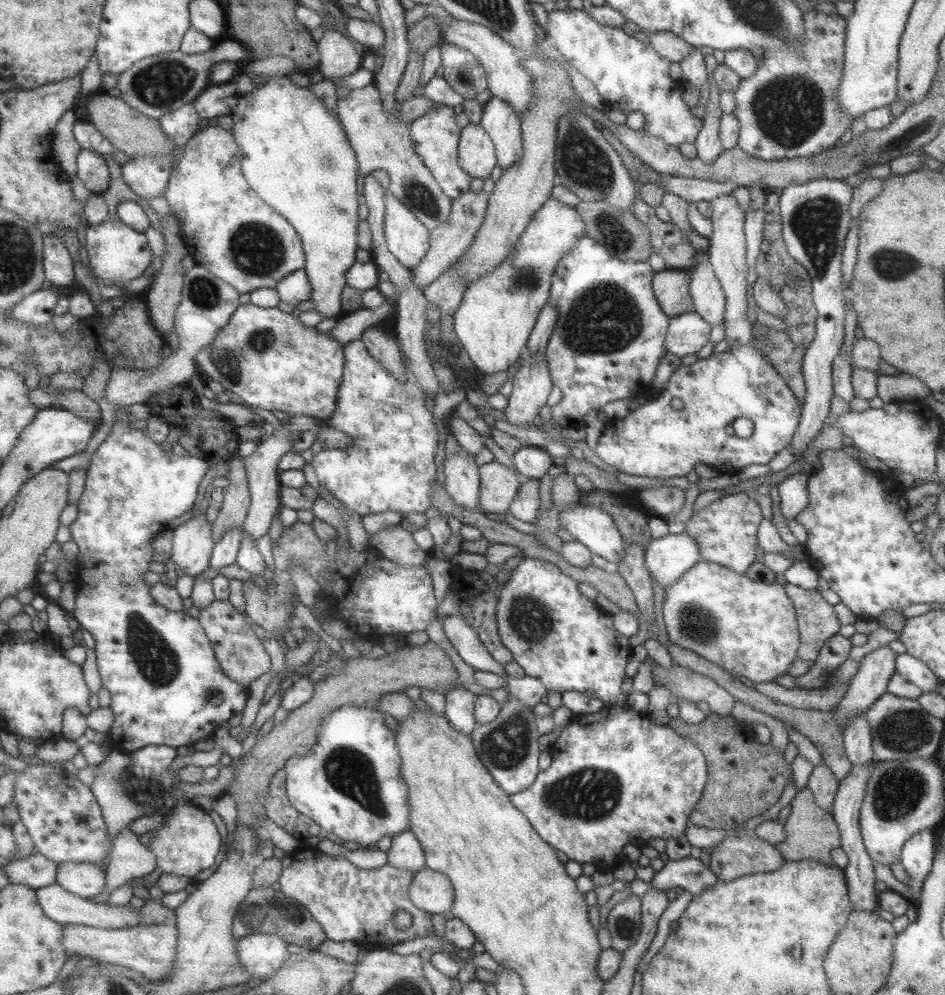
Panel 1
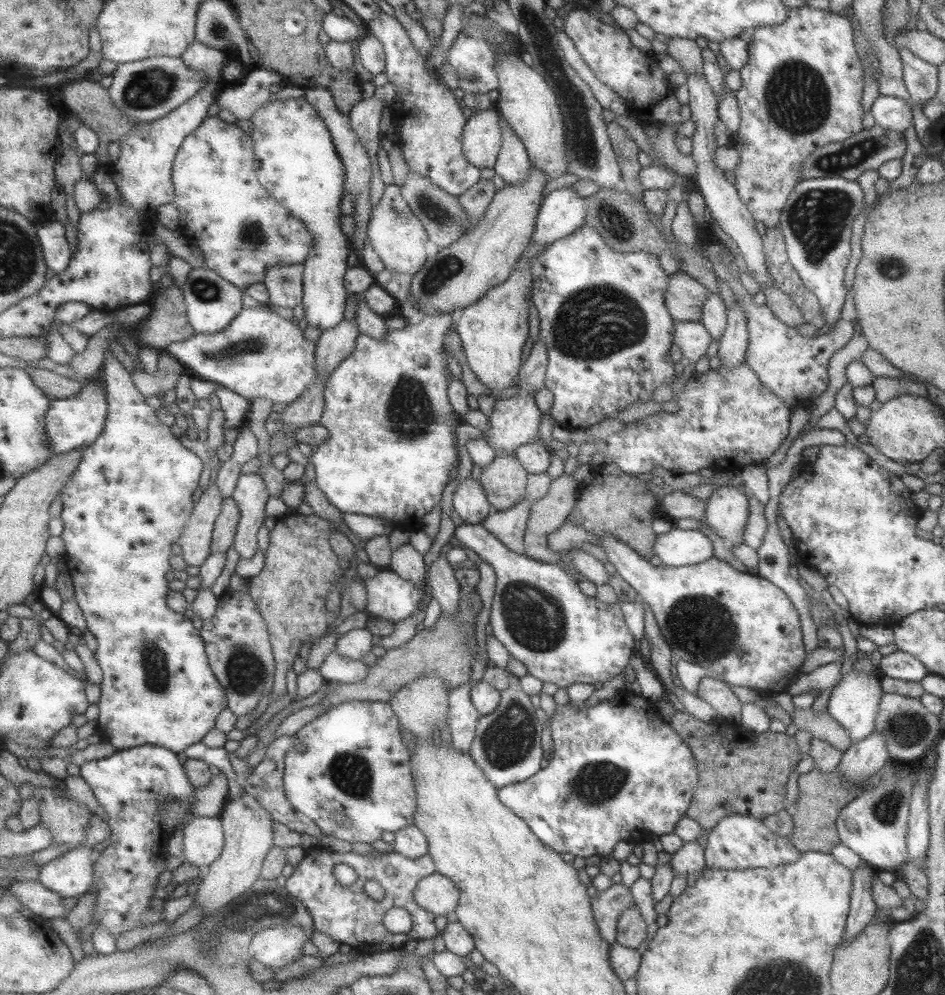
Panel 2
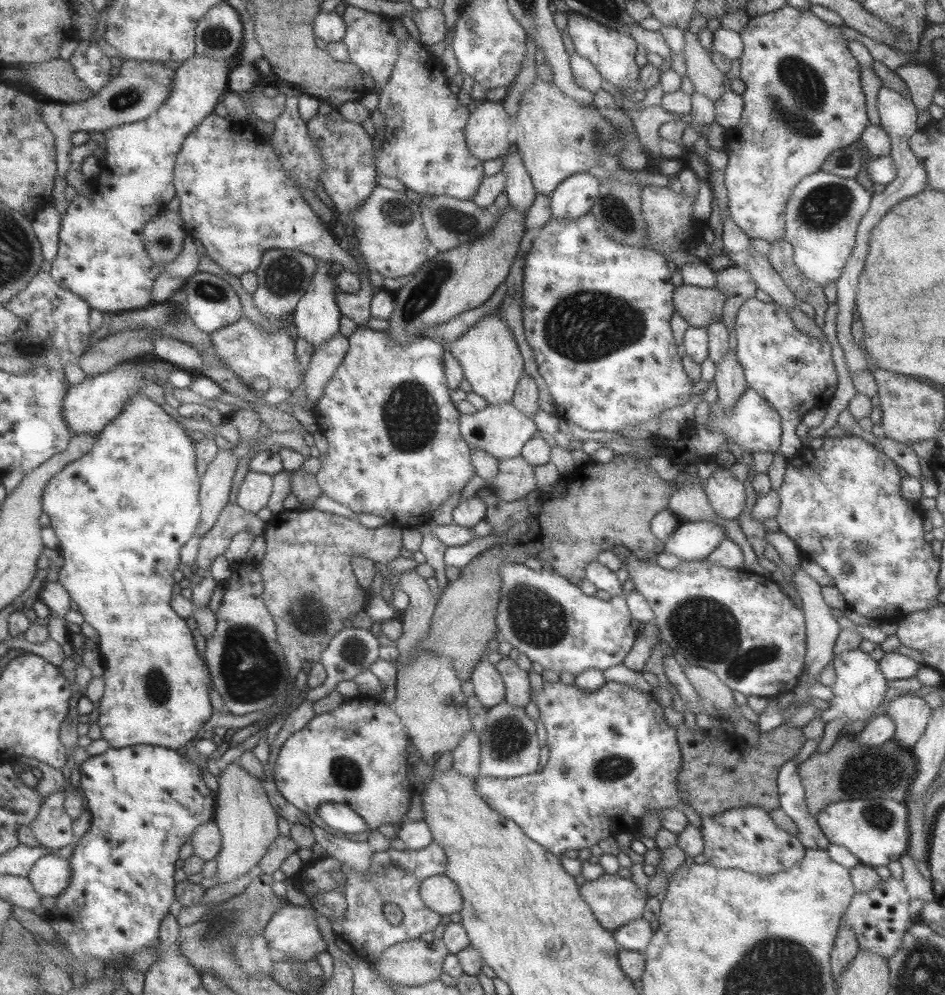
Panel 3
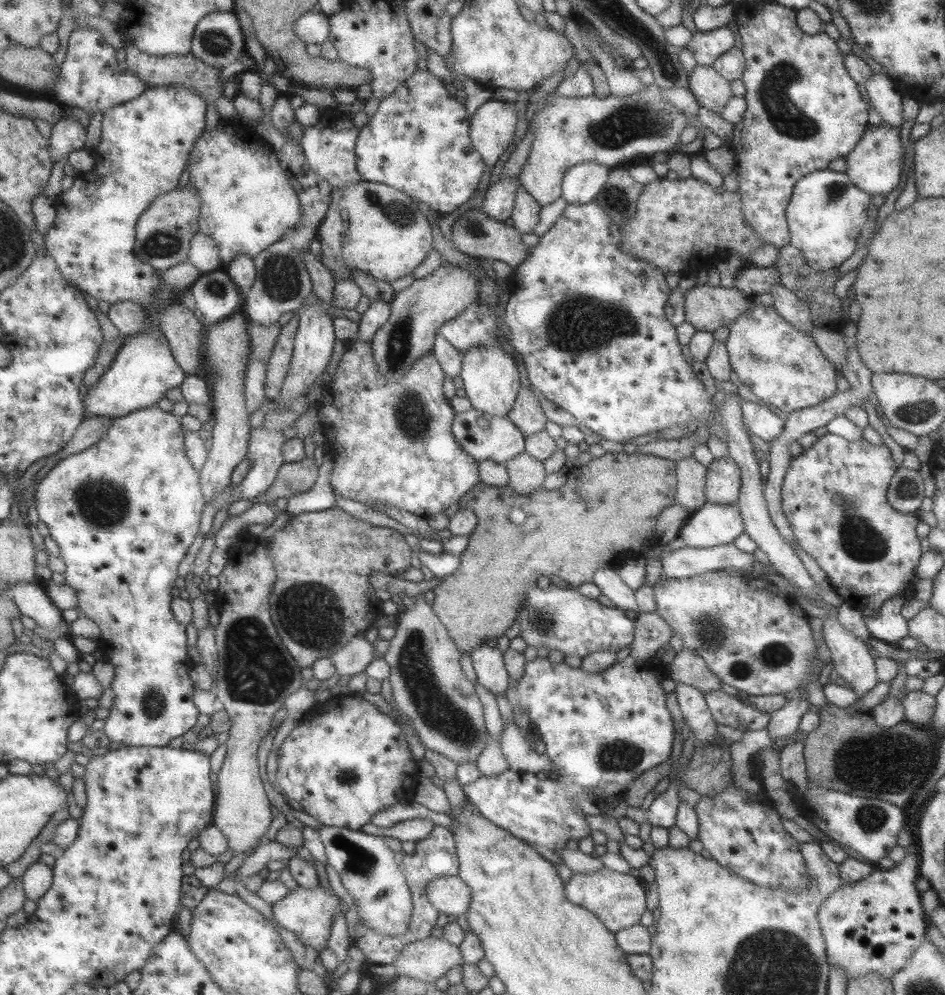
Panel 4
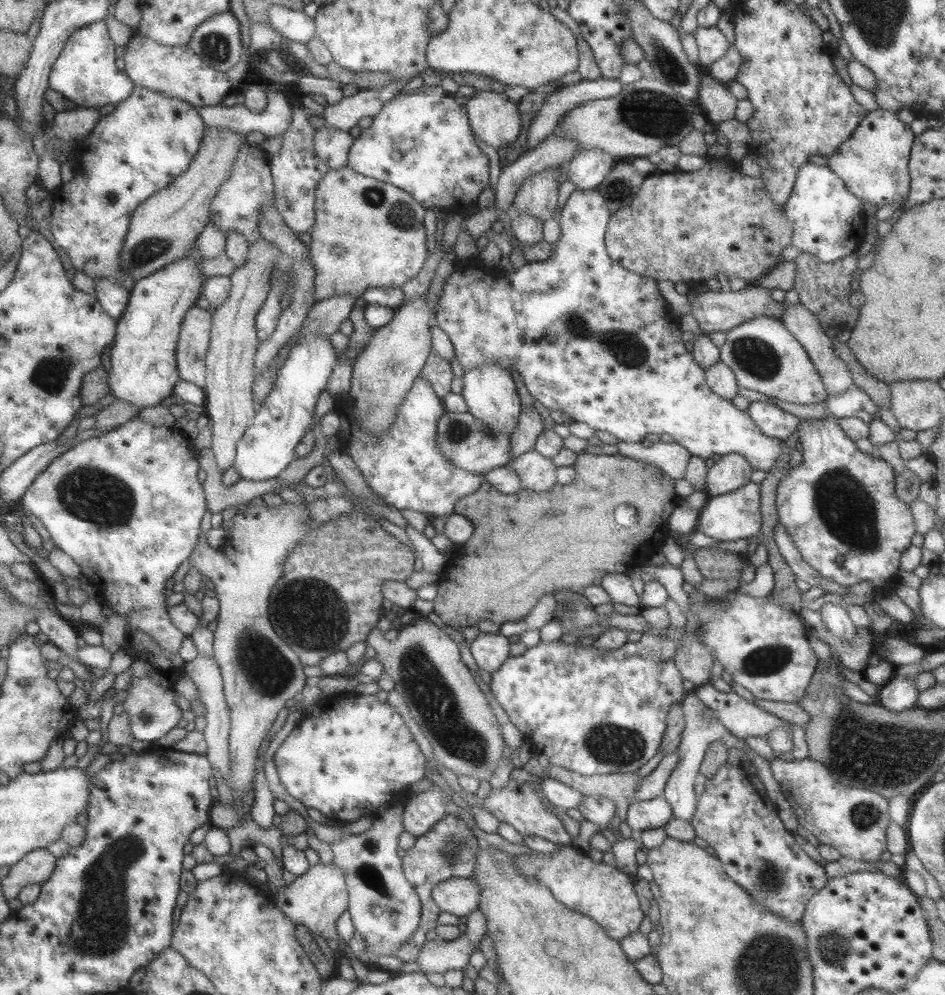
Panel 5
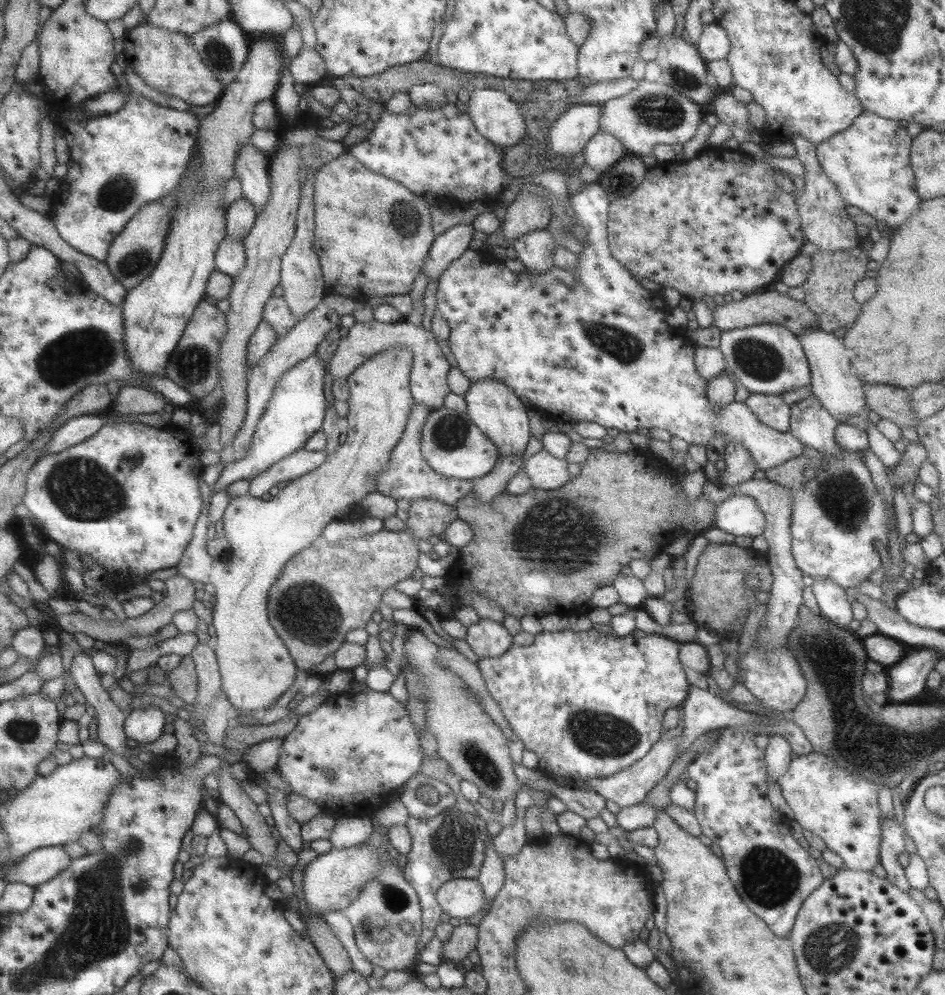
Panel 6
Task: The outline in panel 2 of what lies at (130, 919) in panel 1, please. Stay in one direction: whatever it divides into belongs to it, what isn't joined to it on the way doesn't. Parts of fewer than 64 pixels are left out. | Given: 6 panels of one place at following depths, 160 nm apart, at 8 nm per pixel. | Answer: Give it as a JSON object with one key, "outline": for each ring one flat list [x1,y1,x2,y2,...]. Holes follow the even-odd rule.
{"outline":[[23,879,11,883,7,888,25,908,33,914,43,918,63,917,66,911,60,905,61,896,56,892,51,892,37,880]]}

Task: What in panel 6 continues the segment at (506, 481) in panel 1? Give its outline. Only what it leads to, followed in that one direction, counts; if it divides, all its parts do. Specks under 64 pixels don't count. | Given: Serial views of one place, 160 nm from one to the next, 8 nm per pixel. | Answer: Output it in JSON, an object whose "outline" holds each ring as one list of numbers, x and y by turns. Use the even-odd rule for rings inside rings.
{"outline":[[541,449,525,462,525,471,533,488,553,490,563,486,569,479,567,459,557,458]]}

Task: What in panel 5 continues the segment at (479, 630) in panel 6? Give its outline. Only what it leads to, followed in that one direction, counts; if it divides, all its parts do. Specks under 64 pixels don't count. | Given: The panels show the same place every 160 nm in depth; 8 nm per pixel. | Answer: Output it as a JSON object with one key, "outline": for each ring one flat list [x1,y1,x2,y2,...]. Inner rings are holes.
{"outline":[[500,633,477,634,477,638,469,646,477,667,489,676,509,658,509,640]]}

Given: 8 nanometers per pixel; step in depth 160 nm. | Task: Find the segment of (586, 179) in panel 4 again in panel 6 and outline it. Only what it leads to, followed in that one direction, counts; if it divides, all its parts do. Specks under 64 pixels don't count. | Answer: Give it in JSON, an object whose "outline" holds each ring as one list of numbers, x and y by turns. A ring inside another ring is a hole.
{"outline":[[597,132,587,140,582,150,583,161,589,168,601,175,611,168,612,164,627,155,621,142,613,138,611,134]]}

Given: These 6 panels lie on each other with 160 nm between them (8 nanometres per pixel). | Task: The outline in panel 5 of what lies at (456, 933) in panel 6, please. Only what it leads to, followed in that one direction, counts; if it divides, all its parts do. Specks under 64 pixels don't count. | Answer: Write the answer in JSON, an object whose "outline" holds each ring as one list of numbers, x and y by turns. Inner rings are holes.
{"outline":[[461,933,450,941,439,938,425,941,415,962,423,974,430,972,443,974,451,969,462,970,473,951,471,941,468,941,465,933]]}

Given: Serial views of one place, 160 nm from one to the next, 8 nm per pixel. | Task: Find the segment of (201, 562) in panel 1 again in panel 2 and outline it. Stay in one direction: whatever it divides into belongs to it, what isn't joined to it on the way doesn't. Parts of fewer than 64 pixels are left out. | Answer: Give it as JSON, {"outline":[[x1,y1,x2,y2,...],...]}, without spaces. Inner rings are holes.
{"outline":[[208,483,199,500,194,503,187,526,183,527,177,542,181,545,181,557,185,564,201,566,201,563,210,555,212,528,223,499,216,483]]}

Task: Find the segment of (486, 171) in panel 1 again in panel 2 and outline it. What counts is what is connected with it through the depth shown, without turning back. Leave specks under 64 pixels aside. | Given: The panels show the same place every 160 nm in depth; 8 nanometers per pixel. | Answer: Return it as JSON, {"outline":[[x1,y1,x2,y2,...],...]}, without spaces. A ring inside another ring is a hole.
{"outline":[[494,104,466,119,461,134,461,152,469,164,479,170,493,168,500,145,501,124]]}

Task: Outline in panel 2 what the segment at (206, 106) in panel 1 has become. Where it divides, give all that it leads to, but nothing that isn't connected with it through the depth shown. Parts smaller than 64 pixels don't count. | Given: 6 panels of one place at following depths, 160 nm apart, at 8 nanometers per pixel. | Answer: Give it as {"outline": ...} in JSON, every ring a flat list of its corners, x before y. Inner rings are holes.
{"outline":[[261,66,247,69,244,78,230,88,218,92,214,103,219,110,226,109,235,119,249,119,253,112,270,100,285,100,304,96,304,89,293,84,285,84,277,93,271,93,269,86,279,83,280,73]]}

